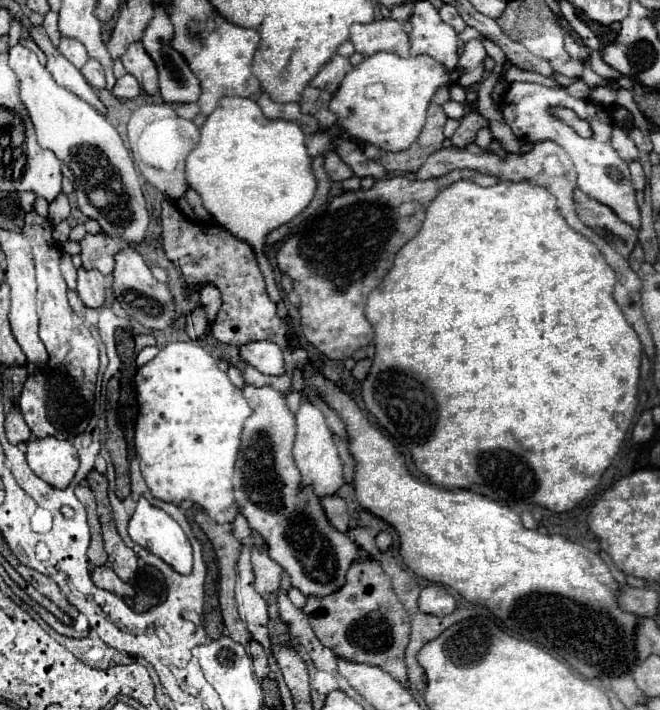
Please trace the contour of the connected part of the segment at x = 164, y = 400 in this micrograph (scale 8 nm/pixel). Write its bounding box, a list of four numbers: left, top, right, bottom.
[134,342,252,524]

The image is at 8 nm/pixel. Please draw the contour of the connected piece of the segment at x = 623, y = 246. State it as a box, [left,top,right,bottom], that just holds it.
[574,188,638,258]

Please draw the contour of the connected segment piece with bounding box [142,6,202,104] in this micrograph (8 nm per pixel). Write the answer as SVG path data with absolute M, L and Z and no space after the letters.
M162 6L154 8L154 18L148 24L148 28L144 30L142 36L142 46L148 52L148 56L154 60L156 68L158 68L158 76L160 76L160 94L164 98L164 102L168 104L196 104L200 94L202 94L202 86L200 80L194 76L194 72L190 70L190 66L186 64L186 60L180 56L180 52L176 52L170 44L174 32L172 32L172 22L170 16L166 14L166 10Z

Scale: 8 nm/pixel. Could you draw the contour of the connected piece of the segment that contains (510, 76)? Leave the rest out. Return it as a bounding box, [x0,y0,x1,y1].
[504,66,558,88]

